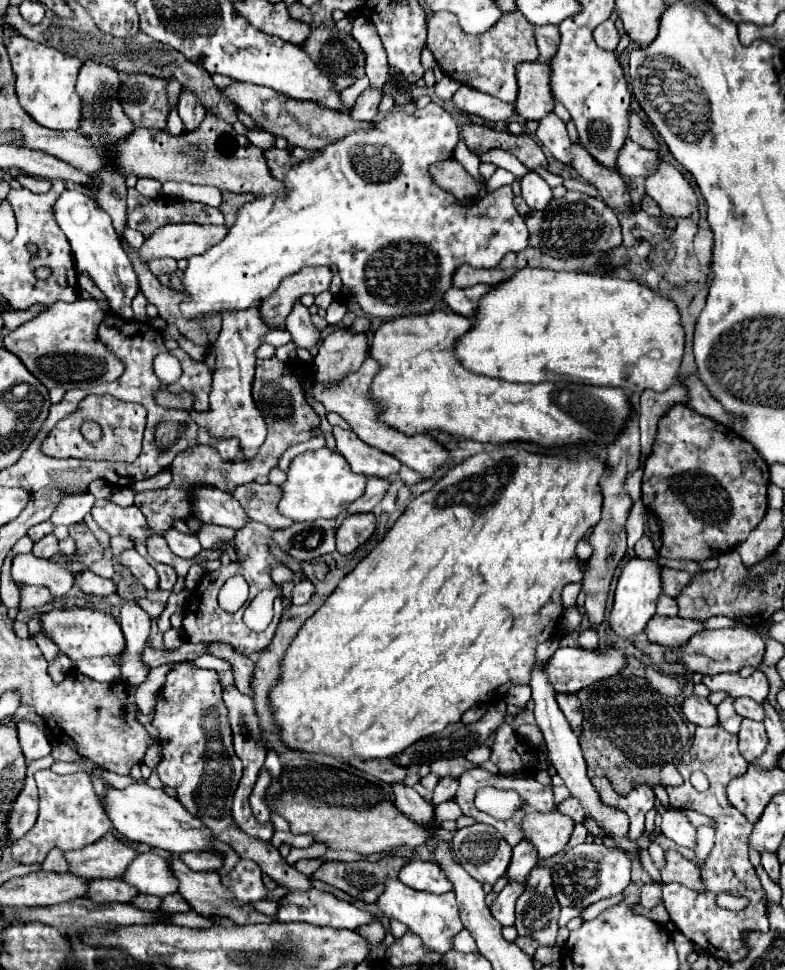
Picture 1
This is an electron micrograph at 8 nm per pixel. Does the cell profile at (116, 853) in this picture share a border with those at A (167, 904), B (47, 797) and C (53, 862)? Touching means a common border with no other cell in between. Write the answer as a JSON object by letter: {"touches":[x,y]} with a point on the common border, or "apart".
{"A":"apart","B":{"touches":[88,844]},"C":{"touches":[66,861]}}

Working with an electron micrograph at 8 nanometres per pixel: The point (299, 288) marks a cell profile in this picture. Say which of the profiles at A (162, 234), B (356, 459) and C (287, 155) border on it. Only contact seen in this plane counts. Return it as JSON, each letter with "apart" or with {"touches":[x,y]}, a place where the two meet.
{"A":"apart","B":"apart","C":"apart"}

